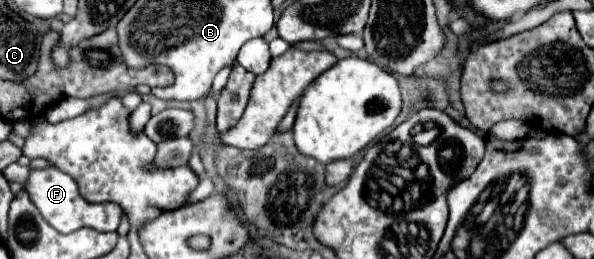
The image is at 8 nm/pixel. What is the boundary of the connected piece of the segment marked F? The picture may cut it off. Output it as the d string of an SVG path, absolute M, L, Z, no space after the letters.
M52 166L42 168L42 170L32 168L32 172L24 184L24 190L28 192L30 200L34 200L36 208L40 210L44 220L62 234L70 234L74 230L80 230L82 226L90 226L98 232L114 232L120 224L120 218L122 218L122 208L118 204L112 204L112 202L90 204L90 202L86 202L78 192L76 180L70 178L66 172L52 168Z

